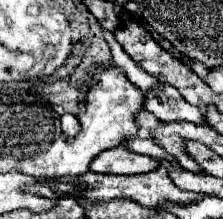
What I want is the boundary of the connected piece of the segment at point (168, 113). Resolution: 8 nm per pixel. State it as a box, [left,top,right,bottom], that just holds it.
[144,84,204,124]

